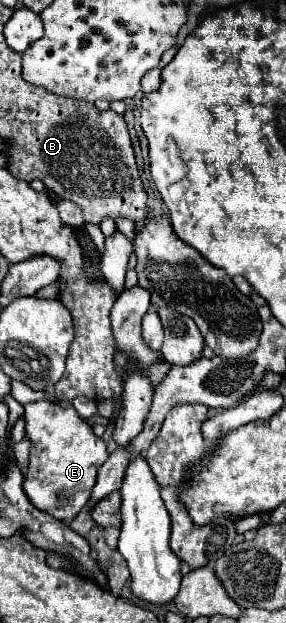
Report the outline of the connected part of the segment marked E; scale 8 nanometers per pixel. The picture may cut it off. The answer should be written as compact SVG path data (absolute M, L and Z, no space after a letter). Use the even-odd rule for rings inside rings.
M48 399L26 403L24 417L32 449L22 487L40 511L56 517L58 521L70 521L90 499L90 491L96 483L96 471L108 457L106 443L92 433L92 427L74 411L72 405Z

